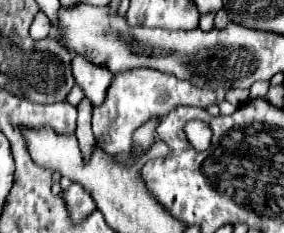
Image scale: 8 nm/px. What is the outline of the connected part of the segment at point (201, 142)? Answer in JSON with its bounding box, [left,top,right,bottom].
[185,121,211,151]

